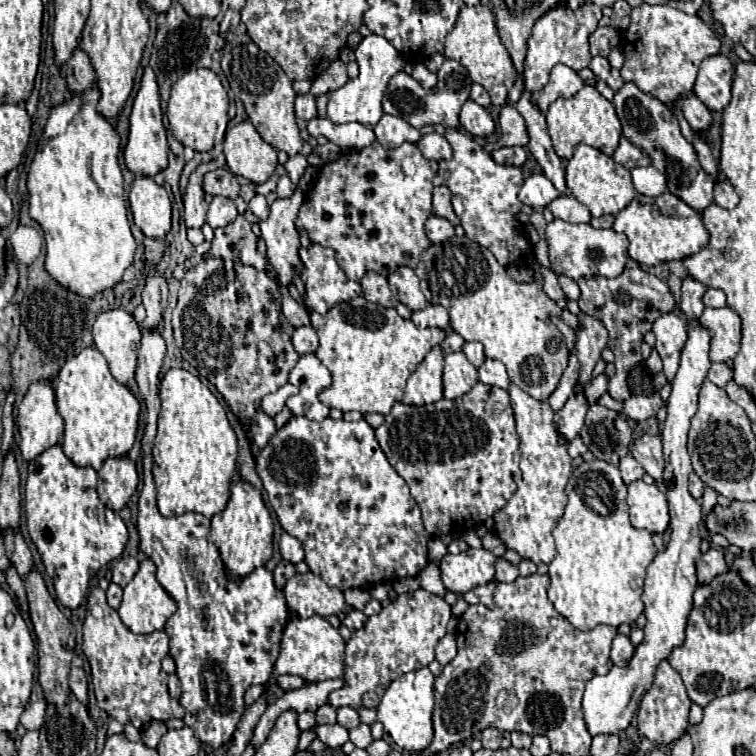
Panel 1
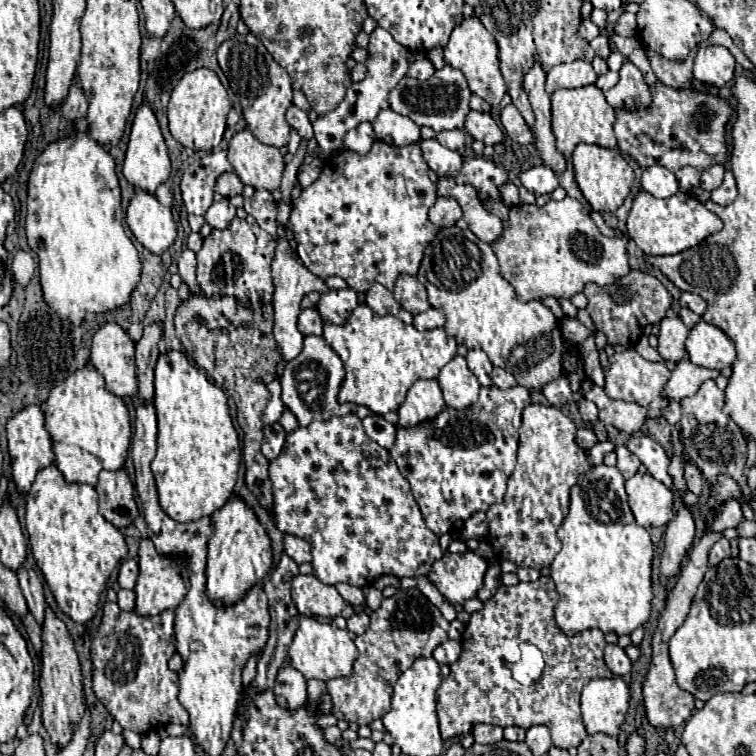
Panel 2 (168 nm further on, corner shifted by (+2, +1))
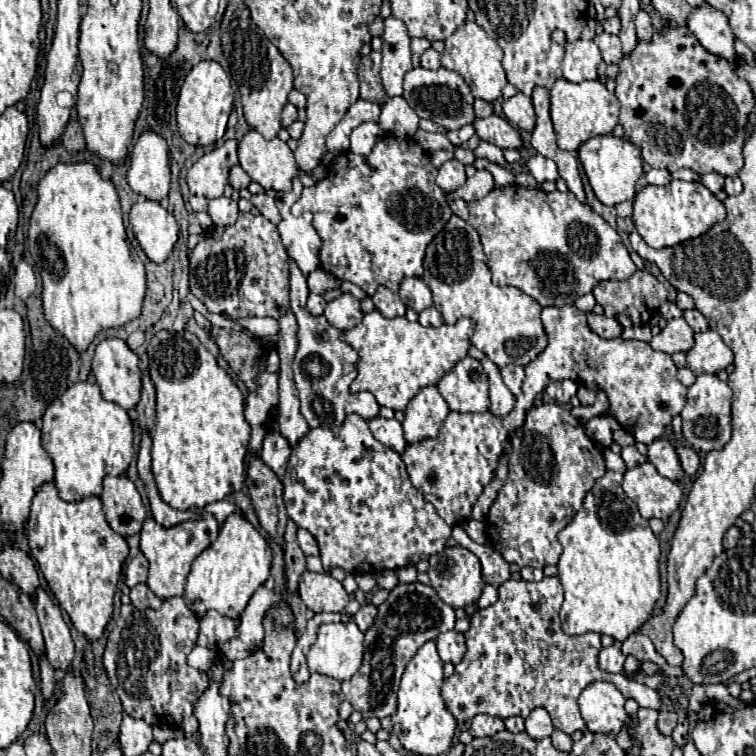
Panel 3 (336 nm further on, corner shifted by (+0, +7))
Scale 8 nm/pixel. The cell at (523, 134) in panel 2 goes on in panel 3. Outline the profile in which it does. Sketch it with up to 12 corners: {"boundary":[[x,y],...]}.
{"boundary":[[524,93],[506,99],[506,119],[518,129],[534,129],[536,113]]}

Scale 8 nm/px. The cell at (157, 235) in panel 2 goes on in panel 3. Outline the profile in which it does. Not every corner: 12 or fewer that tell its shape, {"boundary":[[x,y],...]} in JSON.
{"boundary":[[138,199],[130,229],[154,263],[178,241],[174,215]]}

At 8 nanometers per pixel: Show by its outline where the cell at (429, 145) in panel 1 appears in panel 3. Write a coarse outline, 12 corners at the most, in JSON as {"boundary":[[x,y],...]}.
{"boundary":[[458,159],[438,169],[438,187],[444,193],[466,183],[464,165]]}

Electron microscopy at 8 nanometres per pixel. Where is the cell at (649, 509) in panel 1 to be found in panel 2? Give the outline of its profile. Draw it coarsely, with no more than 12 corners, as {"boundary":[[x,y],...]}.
{"boundary":[[652,475],[626,481],[638,525],[664,527],[672,491]]}

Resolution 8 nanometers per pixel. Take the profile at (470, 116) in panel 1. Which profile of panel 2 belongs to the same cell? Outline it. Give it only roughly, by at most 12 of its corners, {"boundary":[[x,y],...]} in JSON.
{"boundary":[[470,111],[464,131],[486,145],[502,143],[504,133],[490,113]]}

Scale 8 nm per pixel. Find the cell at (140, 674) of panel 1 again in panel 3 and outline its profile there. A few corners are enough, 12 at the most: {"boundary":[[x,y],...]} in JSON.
{"boundary":[[182,597],[122,605],[104,667],[130,717],[198,733]]}

